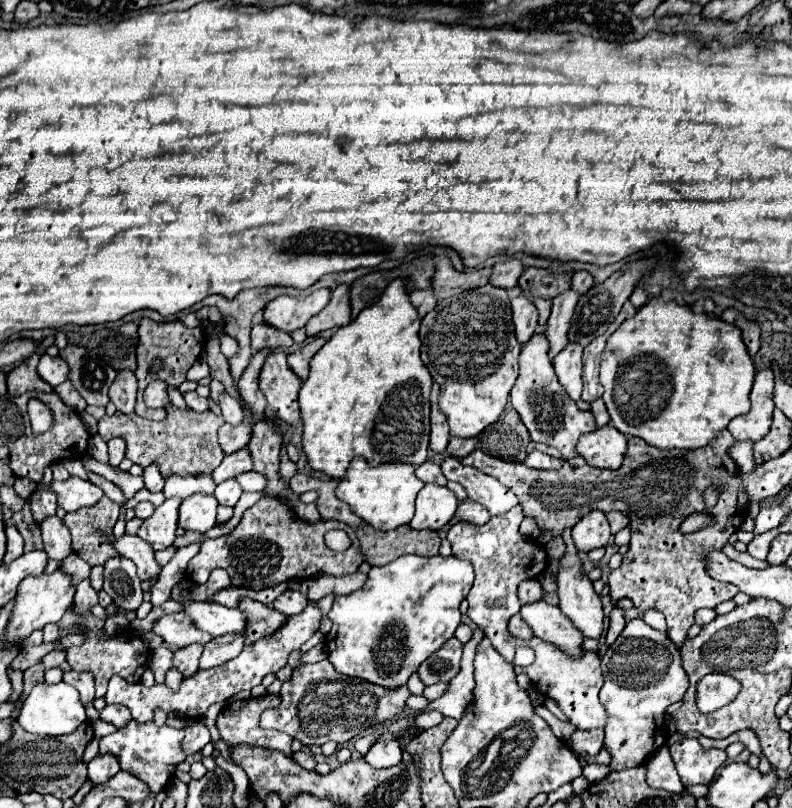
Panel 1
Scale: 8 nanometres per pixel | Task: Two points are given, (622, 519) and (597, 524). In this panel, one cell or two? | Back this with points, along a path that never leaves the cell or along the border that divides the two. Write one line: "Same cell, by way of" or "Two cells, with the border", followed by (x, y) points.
Two cells, with the border (605, 513), (611, 528), (611, 534)

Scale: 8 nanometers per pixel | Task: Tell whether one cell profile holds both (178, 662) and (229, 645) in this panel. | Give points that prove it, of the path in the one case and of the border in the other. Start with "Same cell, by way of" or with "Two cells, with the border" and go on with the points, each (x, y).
Two cells, with the border (198, 671), (199, 657), (202, 655), (204, 645)

